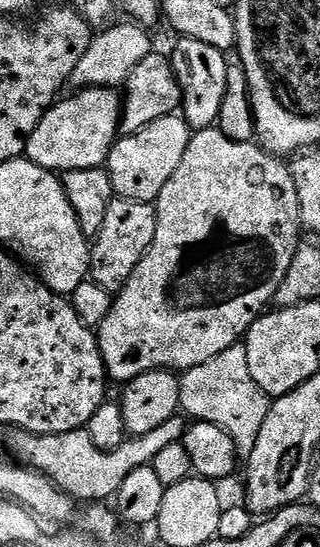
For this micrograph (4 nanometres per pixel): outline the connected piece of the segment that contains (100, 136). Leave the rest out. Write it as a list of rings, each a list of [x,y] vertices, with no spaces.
[[[85,87],[71,94],[75,95],[60,98],[43,114],[27,142],[25,158],[46,171],[62,173],[104,166],[112,145],[121,135],[119,120],[123,118],[123,100],[118,90]]]

